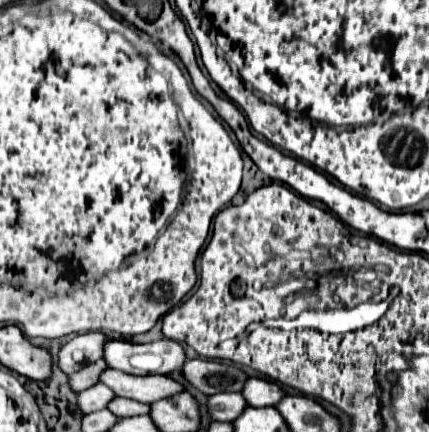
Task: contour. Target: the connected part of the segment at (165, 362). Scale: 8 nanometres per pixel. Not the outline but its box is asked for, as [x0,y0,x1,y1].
[103,340,185,376]

